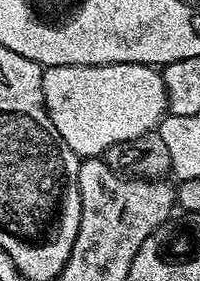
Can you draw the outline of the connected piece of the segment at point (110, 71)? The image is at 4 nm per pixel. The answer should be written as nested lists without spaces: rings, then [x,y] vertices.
[[[147,63],[59,65],[44,68],[41,76],[51,125],[79,157],[101,157],[113,145],[157,131],[168,110],[161,71]]]

